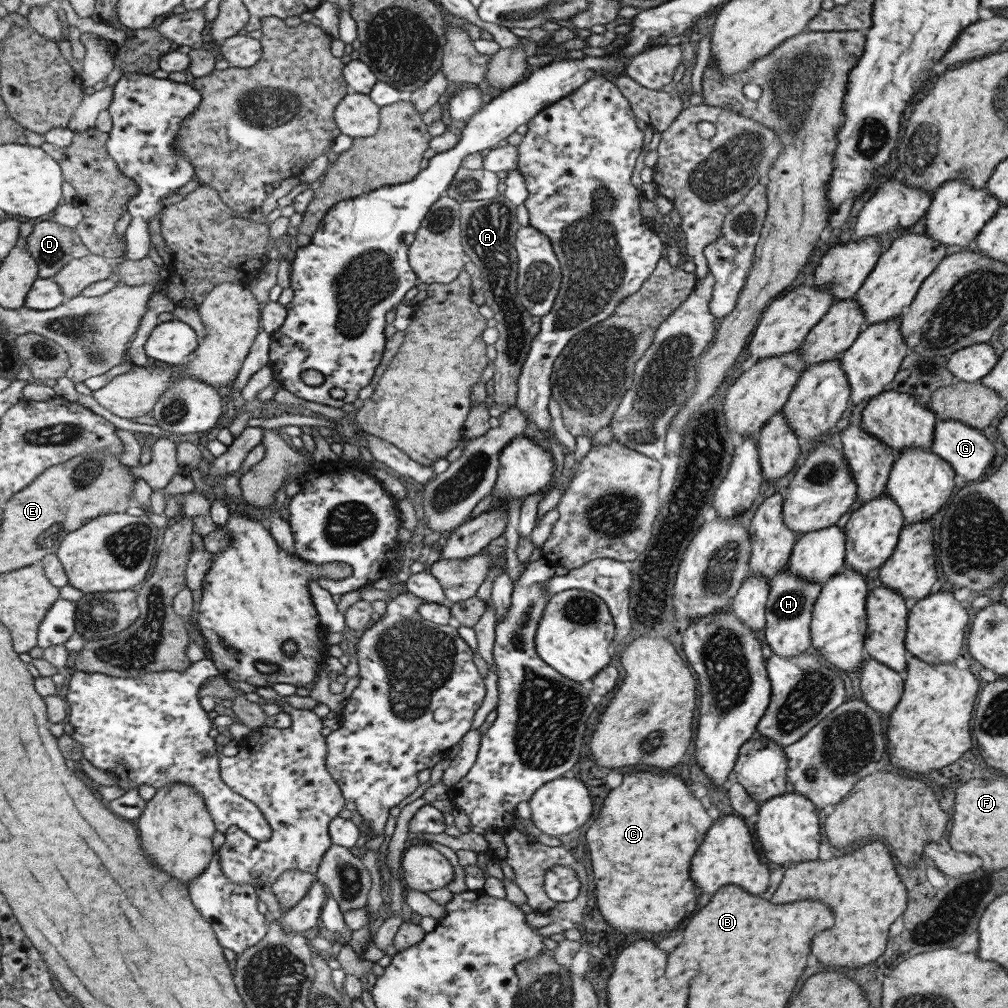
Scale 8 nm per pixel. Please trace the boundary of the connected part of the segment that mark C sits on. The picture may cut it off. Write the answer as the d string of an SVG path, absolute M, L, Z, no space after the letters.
M649 772L627 774L623 776L623 782L607 794L599 818L589 826L589 834L585 834L595 888L595 906L603 920L617 932L670 932L683 925L694 912L695 894L699 893L689 878L690 860L713 821L707 815L706 802L695 799L687 787L677 776L659 776Z

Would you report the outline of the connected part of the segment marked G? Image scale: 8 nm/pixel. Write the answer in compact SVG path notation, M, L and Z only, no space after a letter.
M937 419L934 424L930 451L947 464L951 464L952 471L956 474L959 483L965 484L969 480L979 480L989 470L993 460L994 448L982 431L971 428L958 420Z

